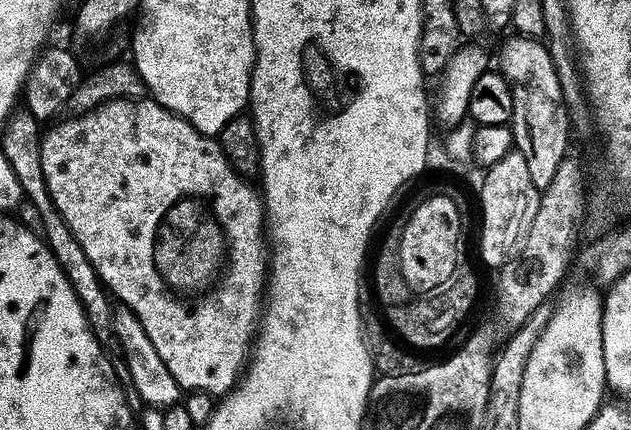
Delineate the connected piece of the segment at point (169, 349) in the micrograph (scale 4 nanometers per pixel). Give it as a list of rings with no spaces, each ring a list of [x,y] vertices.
[[[123,98],[106,102],[92,114],[67,118],[66,122],[58,121],[52,127],[54,130],[50,134],[48,131],[41,140],[43,176],[47,176],[47,188],[59,216],[63,216],[63,220],[67,220],[67,228],[75,232],[75,240],[79,240],[83,252],[87,252],[87,260],[91,260],[106,290],[142,322],[160,359],[181,389],[185,392],[207,393],[214,400],[224,398],[237,389],[251,361],[253,344],[263,321],[263,295],[267,290],[267,219],[258,191],[253,191],[245,183],[248,181],[229,165],[216,137],[200,134],[184,118],[165,110],[152,100]]]

